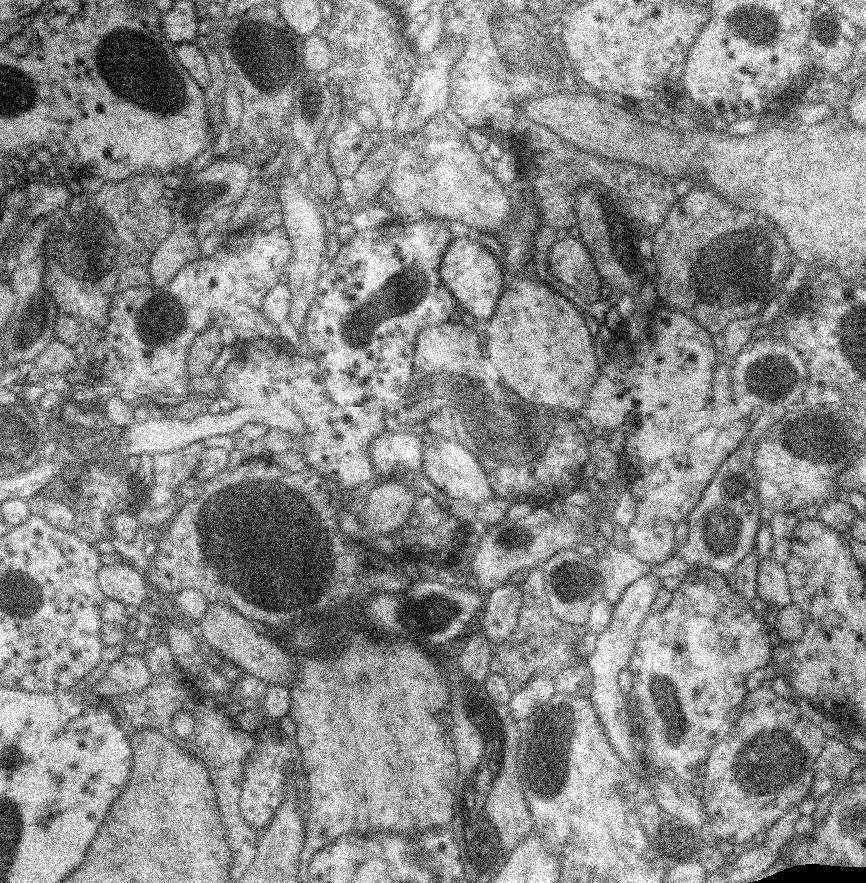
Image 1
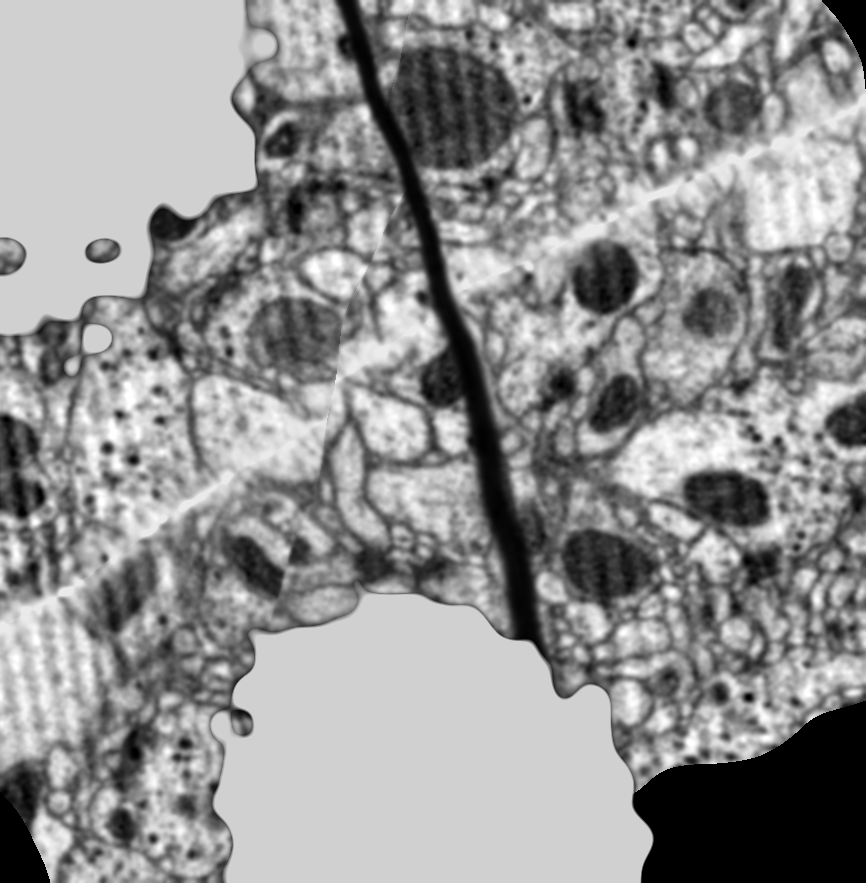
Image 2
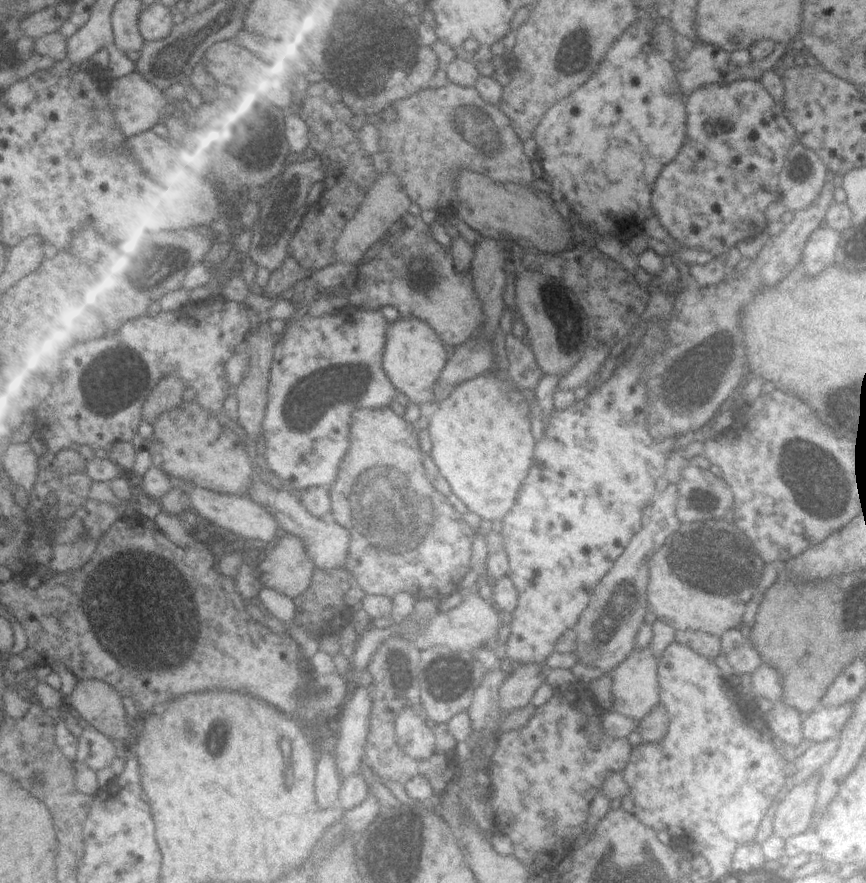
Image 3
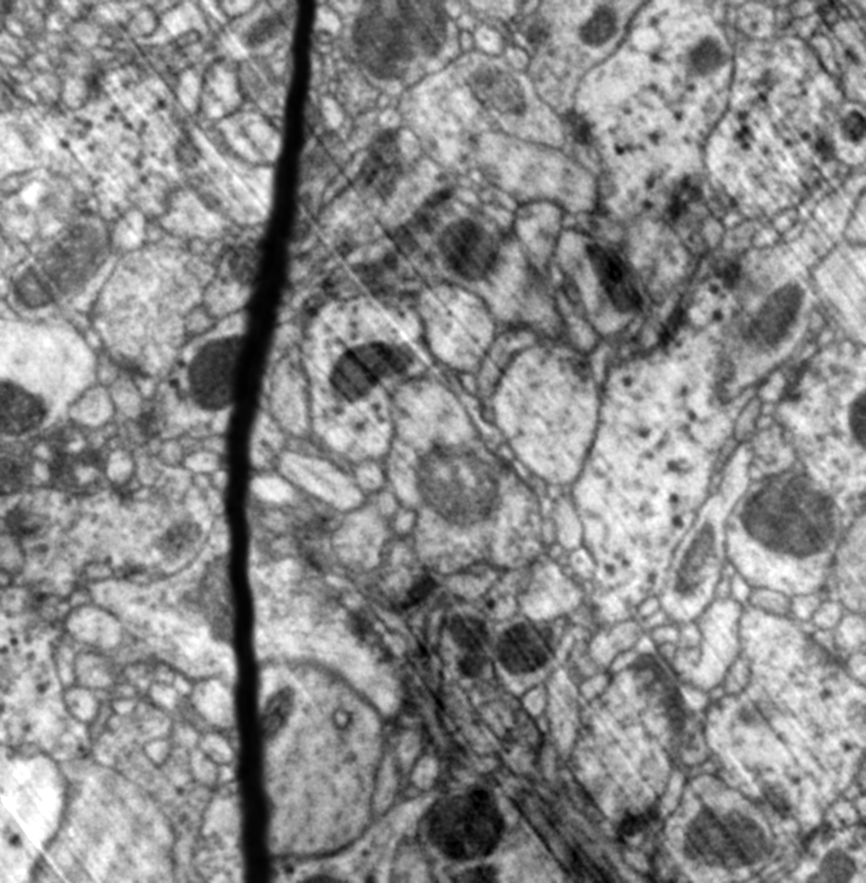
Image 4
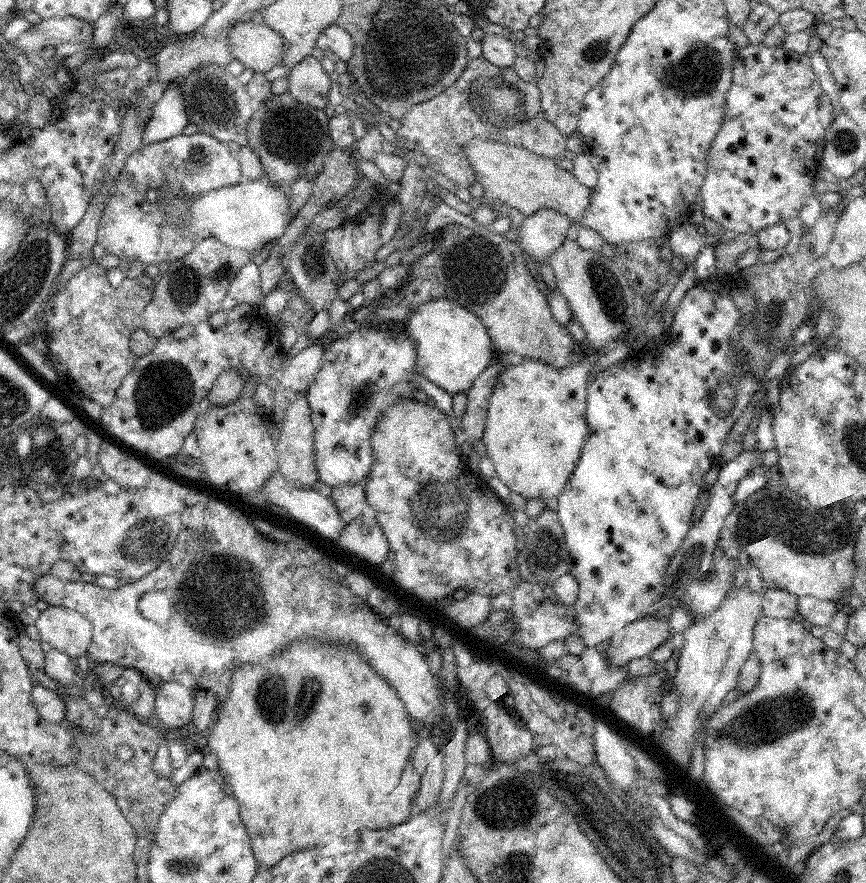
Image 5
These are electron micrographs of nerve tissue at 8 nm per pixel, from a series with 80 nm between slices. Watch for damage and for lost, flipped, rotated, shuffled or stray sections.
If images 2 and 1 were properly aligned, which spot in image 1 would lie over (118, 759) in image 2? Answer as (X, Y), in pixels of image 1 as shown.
(806, 94)

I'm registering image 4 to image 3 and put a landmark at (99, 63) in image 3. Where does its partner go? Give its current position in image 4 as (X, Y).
(187, 41)

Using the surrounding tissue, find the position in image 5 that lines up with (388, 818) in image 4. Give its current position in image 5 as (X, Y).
(441, 795)

